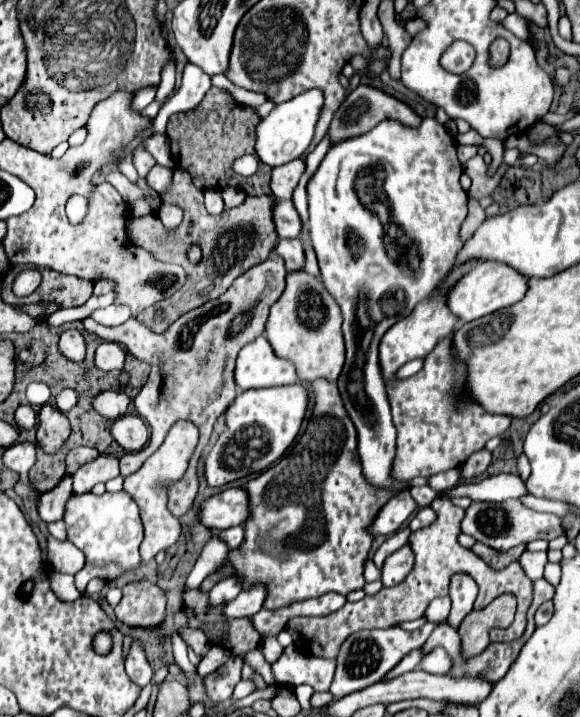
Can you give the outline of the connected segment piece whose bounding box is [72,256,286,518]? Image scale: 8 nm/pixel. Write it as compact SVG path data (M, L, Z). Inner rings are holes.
M272 256L268 260L264 260L264 264L256 264L252 266L248 272L244 272L242 276L238 276L232 286L218 296L216 300L208 300L206 304L194 308L192 312L184 314L184 318L178 318L176 324L172 324L164 334L154 334L148 328L138 336L138 332L130 332L128 326L118 326L118 328L106 328L90 318L84 320L84 328L96 336L100 336L102 340L110 340L116 344L124 344L126 350L136 356L142 362L148 362L152 372L150 372L150 380L146 384L146 390L134 398L134 406L138 410L140 416L144 416L150 424L152 430L152 438L148 446L144 446L138 452L126 452L120 458L120 470L118 470L118 458L112 454L100 454L96 460L86 462L74 476L74 492L78 494L86 494L90 492L98 482L108 482L112 478L116 478L118 474L122 476L130 476L138 471L144 460L162 444L166 430L176 422L176 420L190 420L198 426L200 430L200 442L198 448L190 460L188 472L184 474L184 480L180 480L178 484L174 484L168 492L168 510L172 512L172 516L182 518L194 504L194 498L198 494L198 460L202 456L202 450L206 448L212 428L216 424L216 420L228 410L228 406L234 402L236 398L236 382L234 382L234 370L236 370L236 358L238 352L242 350L242 346L246 346L248 342L252 342L254 338L258 338L264 332L264 324L268 320L268 310L270 306L280 298L280 294L284 292L286 286L286 266L284 260L278 256ZM270 262L270 266L274 268L276 262L276 272L264 272L264 276L260 276L260 266L266 266ZM252 310L254 318L250 320L250 324L236 336L236 338L228 338L228 327L236 314Z

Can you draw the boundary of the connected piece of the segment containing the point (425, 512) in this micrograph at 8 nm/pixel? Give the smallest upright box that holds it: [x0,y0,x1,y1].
[410,506,436,530]

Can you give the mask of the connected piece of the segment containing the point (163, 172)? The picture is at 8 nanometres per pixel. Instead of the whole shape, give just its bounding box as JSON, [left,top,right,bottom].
[146,166,172,192]

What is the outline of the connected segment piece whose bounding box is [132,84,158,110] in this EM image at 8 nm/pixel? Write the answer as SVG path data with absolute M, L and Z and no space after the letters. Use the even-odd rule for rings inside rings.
M146 86L146 88L142 88L140 92L136 92L136 98L134 98L134 108L136 110L144 110L154 98L156 98L156 90L158 90L158 86Z

